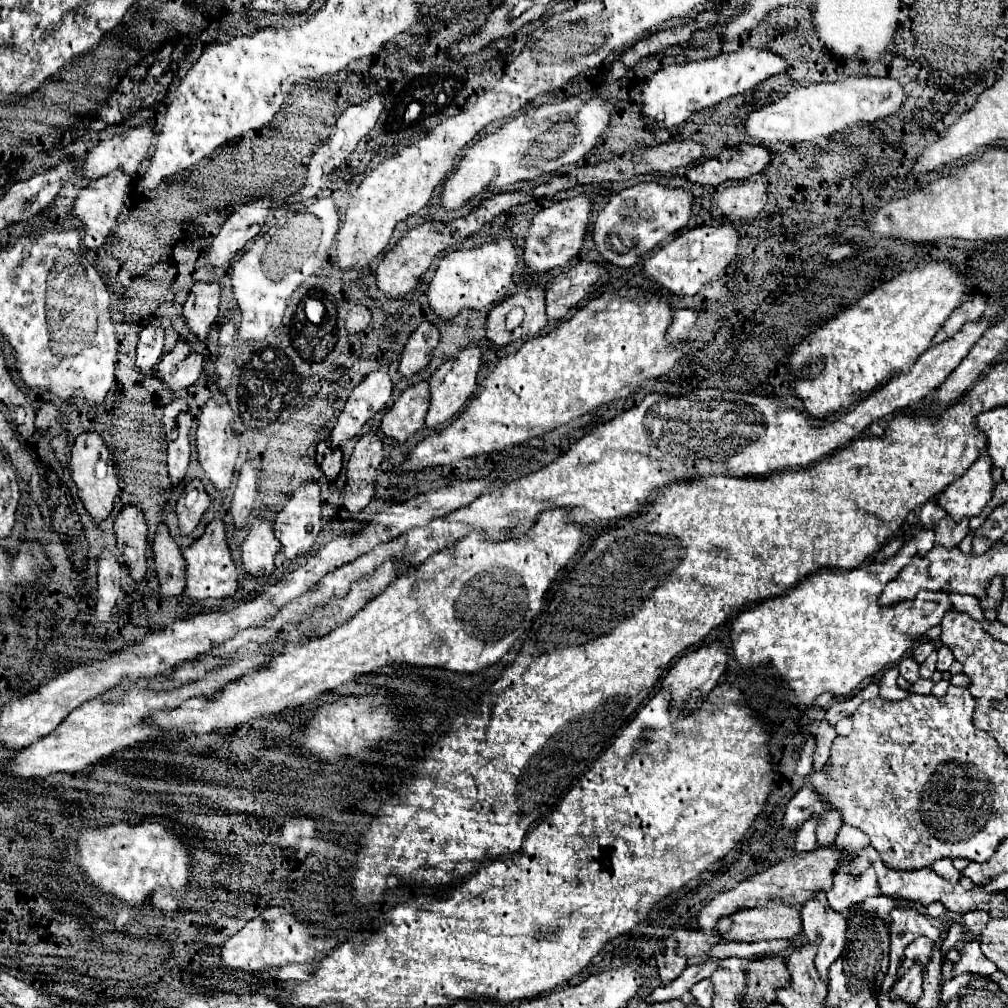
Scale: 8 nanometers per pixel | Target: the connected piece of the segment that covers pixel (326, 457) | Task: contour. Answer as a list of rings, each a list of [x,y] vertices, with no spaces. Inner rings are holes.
[[[320,441],[318,443],[318,453],[316,453],[316,461],[322,467],[322,471],[326,473],[326,477],[330,481],[334,481],[342,469],[342,449],[338,451],[330,451],[328,441]]]

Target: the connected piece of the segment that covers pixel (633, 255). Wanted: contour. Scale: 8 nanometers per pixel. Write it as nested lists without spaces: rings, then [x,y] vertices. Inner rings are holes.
[[[656,181],[628,187],[614,195],[594,221],[592,235],[596,241],[596,249],[612,265],[632,267],[636,259],[652,251],[660,241],[684,229],[690,221],[692,207],[694,207],[692,191],[684,191],[680,187],[670,187]]]

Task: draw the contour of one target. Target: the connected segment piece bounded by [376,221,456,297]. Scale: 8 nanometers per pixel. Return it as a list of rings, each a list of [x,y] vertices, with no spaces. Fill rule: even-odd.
[[[428,221],[422,225],[416,225],[412,229],[408,229],[404,233],[404,237],[390,249],[386,251],[384,259],[380,261],[378,269],[376,269],[376,277],[378,277],[378,287],[384,295],[388,297],[400,297],[404,293],[408,293],[418,279],[428,271],[428,267],[432,265],[432,261],[446,251],[448,247],[454,245],[454,235],[452,233],[442,233],[442,229],[446,227],[446,223],[440,221]]]

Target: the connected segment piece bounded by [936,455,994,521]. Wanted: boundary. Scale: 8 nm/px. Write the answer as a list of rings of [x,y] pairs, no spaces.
[[[982,455],[962,477],[950,483],[936,497],[936,501],[954,521],[980,515],[984,505],[990,501],[994,489],[990,471],[992,471],[992,459],[988,455]]]

